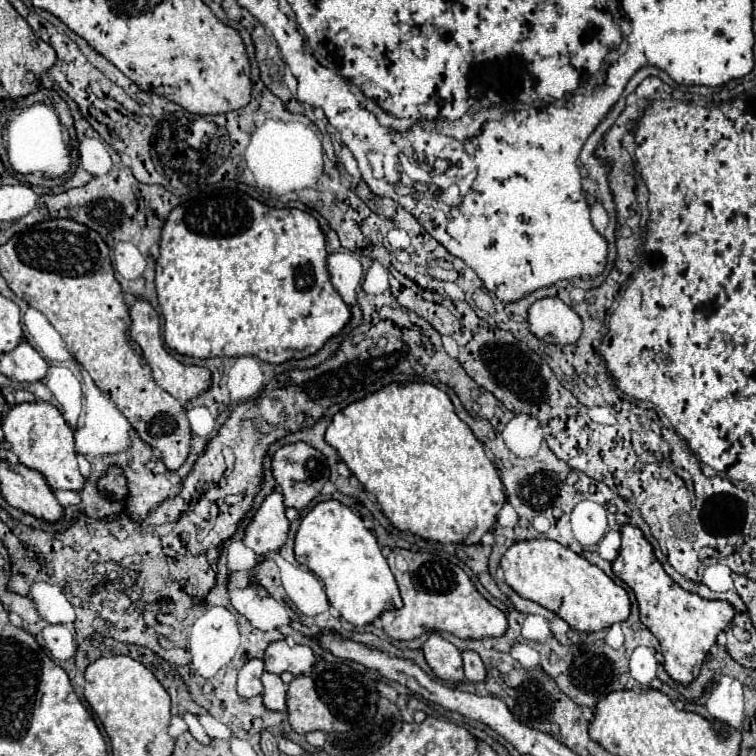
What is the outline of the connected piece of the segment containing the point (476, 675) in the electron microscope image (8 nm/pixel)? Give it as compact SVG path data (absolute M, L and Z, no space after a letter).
M462 652L462 658L464 658L466 680L470 680L470 682L486 680L486 668L482 664L482 658L476 652Z

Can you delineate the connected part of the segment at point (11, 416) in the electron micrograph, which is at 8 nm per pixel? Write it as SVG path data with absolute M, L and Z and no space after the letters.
M32 402L32 404L16 404L8 410L2 420L4 438L12 444L12 452L18 460L38 470L46 476L52 490L74 490L80 492L84 488L84 476L78 470L76 450L74 450L74 432L62 418L60 410L50 402Z

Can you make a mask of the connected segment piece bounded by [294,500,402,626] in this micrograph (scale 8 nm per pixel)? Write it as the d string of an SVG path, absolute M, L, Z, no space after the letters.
M338 500L316 504L300 522L294 544L296 560L308 566L326 584L326 594L344 620L354 626L374 622L382 612L402 608L396 580L380 552L376 536L364 526L362 518Z

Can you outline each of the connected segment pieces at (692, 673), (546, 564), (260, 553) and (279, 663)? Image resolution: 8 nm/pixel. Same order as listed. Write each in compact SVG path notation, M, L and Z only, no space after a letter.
M626 524L620 534L622 548L618 560L612 564L612 572L634 590L640 606L640 620L658 638L668 676L674 682L688 686L700 674L702 662L716 642L718 634L726 630L734 620L734 606L724 600L706 600L680 588L664 572L652 544L644 538L640 528Z
M536 538L518 542L504 552L500 566L504 570L506 584L514 592L558 614L574 630L596 632L612 626L614 622L624 622L630 616L628 592L608 578L598 566L554 540Z
M272 492L260 510L254 514L244 534L244 544L254 550L256 560L266 558L270 552L278 552L288 540L290 522L286 518L286 506L280 492Z
M284 640L272 642L264 654L266 672L274 674L282 672L292 672L294 676L310 674L314 662L316 654L312 652L310 646L288 646Z

